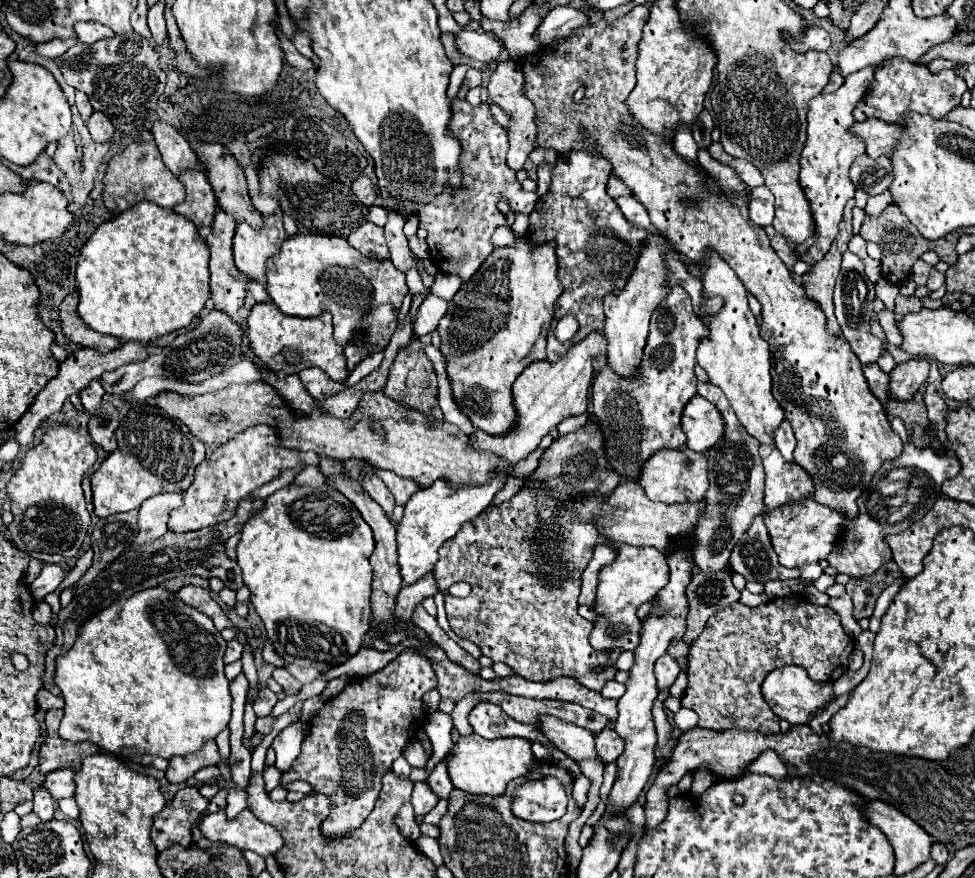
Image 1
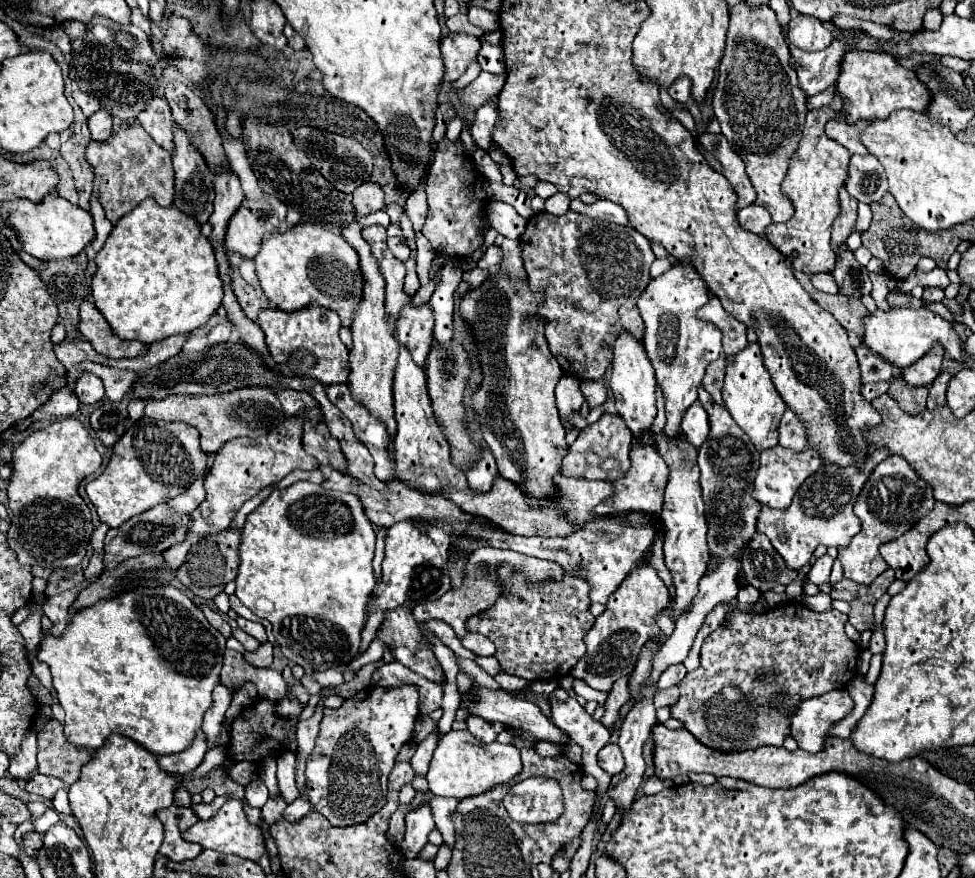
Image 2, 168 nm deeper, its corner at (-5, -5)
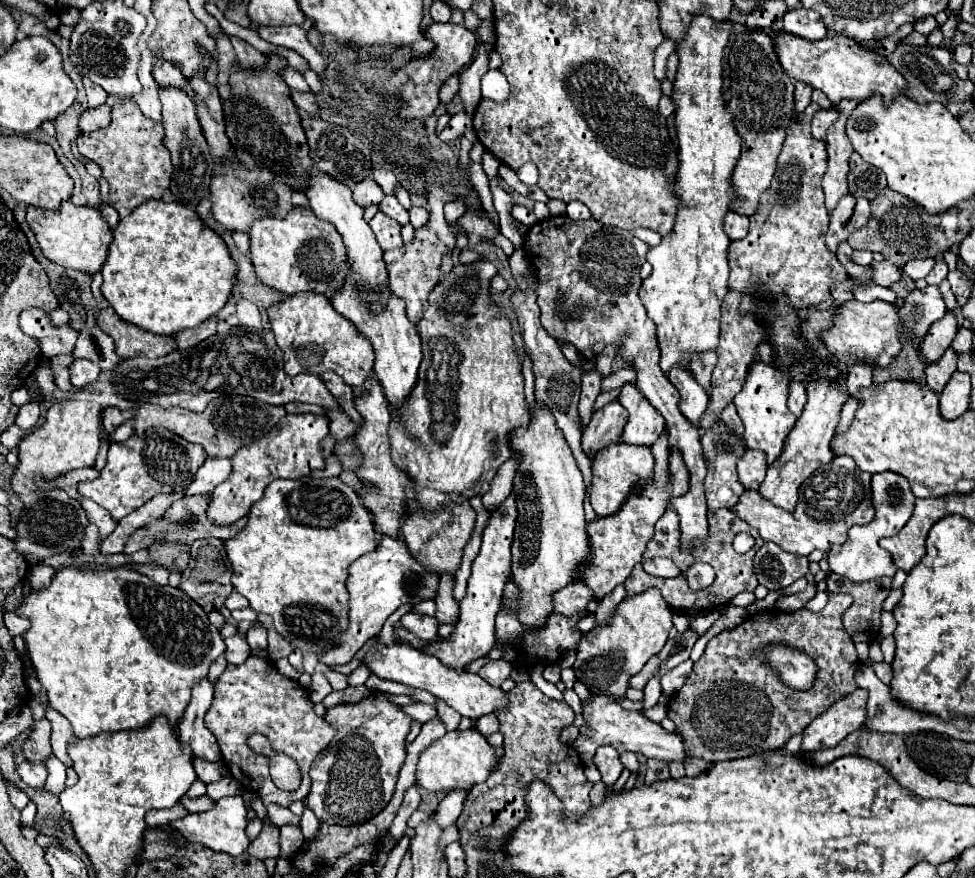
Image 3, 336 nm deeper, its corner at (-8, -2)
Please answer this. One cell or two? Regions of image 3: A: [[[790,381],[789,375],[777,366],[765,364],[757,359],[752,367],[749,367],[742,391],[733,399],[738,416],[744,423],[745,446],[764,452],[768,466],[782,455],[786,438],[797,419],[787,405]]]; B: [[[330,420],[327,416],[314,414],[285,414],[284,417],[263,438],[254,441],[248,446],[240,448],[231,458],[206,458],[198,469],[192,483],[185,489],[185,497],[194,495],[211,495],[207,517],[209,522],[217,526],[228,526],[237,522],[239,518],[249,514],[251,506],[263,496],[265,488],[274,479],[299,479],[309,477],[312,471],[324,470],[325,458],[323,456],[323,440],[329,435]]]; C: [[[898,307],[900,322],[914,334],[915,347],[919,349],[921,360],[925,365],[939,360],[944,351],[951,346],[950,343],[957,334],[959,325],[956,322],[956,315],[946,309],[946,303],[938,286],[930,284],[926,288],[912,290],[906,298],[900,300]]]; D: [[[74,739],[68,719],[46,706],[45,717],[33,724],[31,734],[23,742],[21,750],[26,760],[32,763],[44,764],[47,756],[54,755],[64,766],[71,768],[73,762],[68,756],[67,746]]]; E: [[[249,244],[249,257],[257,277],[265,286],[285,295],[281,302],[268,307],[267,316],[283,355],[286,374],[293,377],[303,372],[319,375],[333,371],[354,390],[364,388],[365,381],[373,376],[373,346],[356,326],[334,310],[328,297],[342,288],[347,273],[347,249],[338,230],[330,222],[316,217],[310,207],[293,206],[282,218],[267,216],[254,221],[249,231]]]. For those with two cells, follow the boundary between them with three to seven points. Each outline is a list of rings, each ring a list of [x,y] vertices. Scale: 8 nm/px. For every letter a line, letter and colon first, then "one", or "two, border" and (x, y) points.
A: one
B: two, border (231, 458), (231, 471), (211, 494)
C: two, border (947, 310), (929, 327), (918, 348)
D: two, border (44, 717), (48, 720), (51, 728), (49, 744), (52, 754)
E: two, border (285, 296), (303, 290), (311, 290), (327, 296)

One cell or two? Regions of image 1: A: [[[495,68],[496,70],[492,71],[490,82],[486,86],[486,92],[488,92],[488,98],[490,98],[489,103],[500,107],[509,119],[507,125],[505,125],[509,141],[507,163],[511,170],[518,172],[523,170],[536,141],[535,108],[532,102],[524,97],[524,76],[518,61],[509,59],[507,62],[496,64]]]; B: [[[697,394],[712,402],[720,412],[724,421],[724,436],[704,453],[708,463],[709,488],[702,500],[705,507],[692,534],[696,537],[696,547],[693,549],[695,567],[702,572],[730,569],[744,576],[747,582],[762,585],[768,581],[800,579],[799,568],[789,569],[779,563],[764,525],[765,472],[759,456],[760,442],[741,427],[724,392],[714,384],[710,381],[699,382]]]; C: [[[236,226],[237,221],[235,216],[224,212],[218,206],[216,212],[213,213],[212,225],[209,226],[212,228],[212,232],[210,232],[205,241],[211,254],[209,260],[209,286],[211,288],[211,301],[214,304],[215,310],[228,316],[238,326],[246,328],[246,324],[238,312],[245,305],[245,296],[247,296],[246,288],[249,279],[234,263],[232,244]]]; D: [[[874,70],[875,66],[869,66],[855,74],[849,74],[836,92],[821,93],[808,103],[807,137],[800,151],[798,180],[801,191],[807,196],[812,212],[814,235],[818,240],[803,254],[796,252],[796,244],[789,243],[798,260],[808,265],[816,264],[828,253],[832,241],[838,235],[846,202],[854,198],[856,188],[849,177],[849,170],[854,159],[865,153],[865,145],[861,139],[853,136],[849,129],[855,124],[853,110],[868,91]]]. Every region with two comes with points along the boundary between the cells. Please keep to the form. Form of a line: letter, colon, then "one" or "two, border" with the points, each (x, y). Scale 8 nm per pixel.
A: one
B: two, border (762, 514), (760, 513), (751, 522), (750, 527), (731, 550), (728, 563), (730, 568)
C: one
D: one

